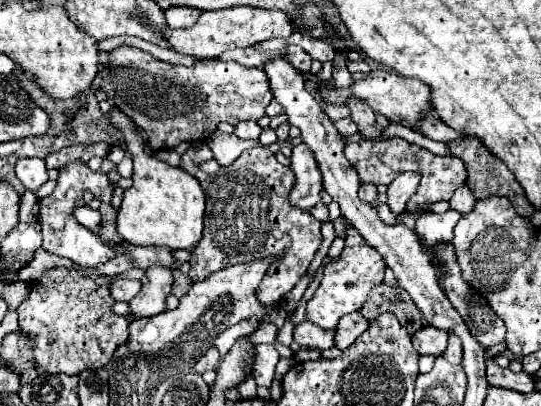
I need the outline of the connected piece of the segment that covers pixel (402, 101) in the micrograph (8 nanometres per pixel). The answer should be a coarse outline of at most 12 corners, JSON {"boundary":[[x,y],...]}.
{"boundary":[[383,67],[349,89],[319,91],[327,103],[365,99],[399,125],[431,107],[429,85]]}

